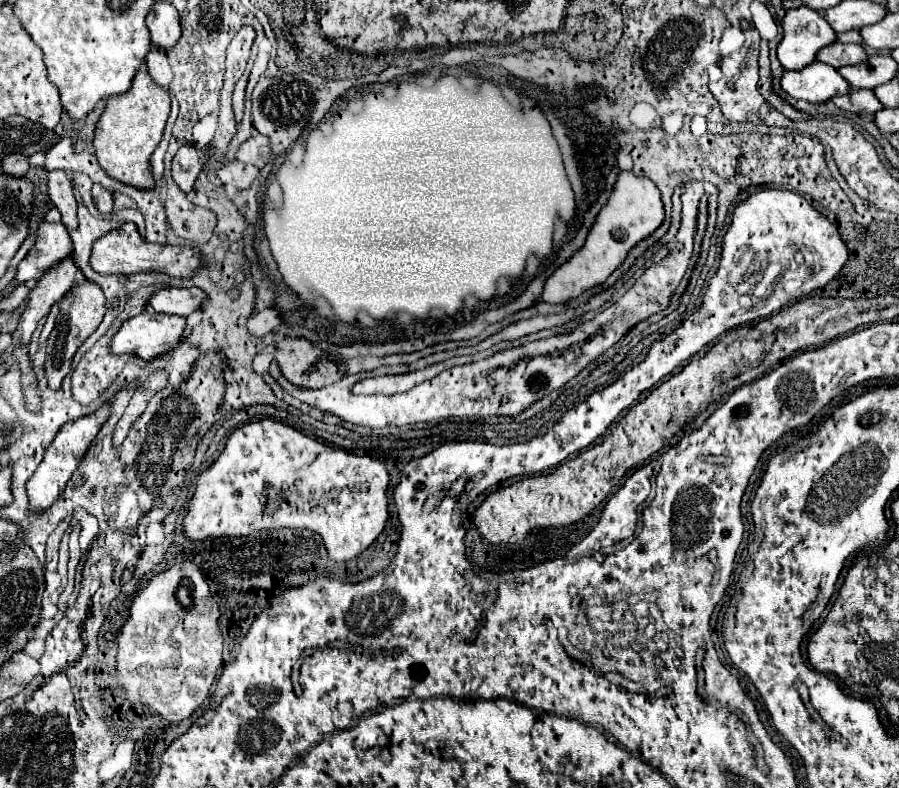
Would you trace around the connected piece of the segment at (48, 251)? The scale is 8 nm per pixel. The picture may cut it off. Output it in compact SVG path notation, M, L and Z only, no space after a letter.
M46 219L38 221L36 241L28 255L20 261L18 271L14 275L14 285L20 285L28 279L40 279L50 267L54 267L60 259L72 253L72 241L62 223L48 223Z

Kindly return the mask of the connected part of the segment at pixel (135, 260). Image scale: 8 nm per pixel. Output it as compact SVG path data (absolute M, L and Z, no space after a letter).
M122 223L118 229L104 233L92 245L90 267L98 273L116 273L116 275L130 275L142 271L162 271L172 277L192 277L200 265L200 253L192 247L172 247L172 245L152 245L144 241L134 223Z

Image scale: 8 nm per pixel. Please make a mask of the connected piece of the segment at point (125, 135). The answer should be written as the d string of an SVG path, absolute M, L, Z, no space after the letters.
M142 67L132 79L132 89L124 95L110 97L106 101L106 109L100 115L100 121L94 129L94 151L102 165L102 169L132 187L150 189L154 187L152 171L150 171L150 155L158 147L166 119L170 115L170 93L156 85L150 73Z

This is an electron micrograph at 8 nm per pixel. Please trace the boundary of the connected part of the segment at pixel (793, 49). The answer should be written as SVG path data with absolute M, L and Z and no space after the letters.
M804 5L786 11L782 29L784 33L778 43L778 61L784 69L804 69L816 59L818 49L836 41L836 33L826 19Z

